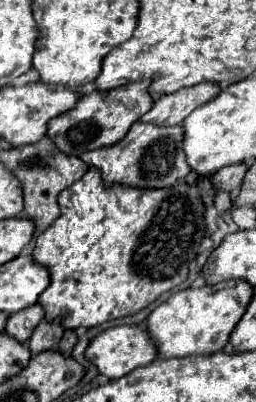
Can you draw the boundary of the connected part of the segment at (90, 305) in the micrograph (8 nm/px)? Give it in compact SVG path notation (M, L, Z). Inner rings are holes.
M88 169L80 181L60 193L58 203L60 217L36 237L32 253L34 263L46 267L50 273L50 285L38 297L46 321L60 317L64 329L90 329L112 319L134 315L154 303L162 293L186 281L190 261L204 235L204 205L196 187L184 183L170 189L104 187L100 171Z

